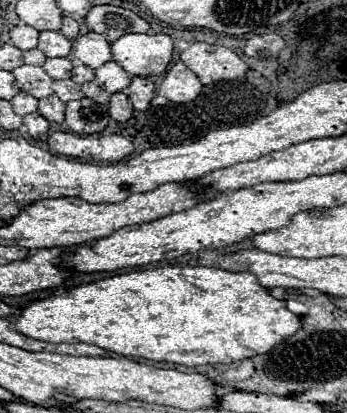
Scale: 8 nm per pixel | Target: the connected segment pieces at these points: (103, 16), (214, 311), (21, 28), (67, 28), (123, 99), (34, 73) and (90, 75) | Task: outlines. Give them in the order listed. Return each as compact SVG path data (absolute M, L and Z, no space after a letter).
M96 5L86 15L86 25L90 31L96 31L106 37L108 43L114 43L126 33L148 33L150 25L138 17L134 11L114 5Z
M156 267L73 286L62 294L36 300L22 311L14 327L32 339L48 343L82 341L122 357L198 367L206 363L236 363L264 355L302 329L302 317L288 311L286 301L276 299L252 273L234 273L216 267Z
M16 25L12 31L12 43L20 49L20 51L30 51L38 45L38 31L30 25Z
M64 15L62 17L62 29L60 29L68 39L76 39L78 37L78 33L80 33L80 25L78 25L78 21L74 19L74 17L68 17L68 15Z
M114 93L110 95L110 105L108 105L108 111L110 111L110 117L116 119L116 121L128 121L132 117L132 103L128 99L126 93Z
M20 65L18 69L12 71L12 75L16 77L18 87L22 91L34 95L36 99L42 99L42 97L52 95L52 79L48 77L48 73L42 67Z
M78 63L78 65L72 69L72 77L70 77L70 79L72 79L74 83L78 83L78 85L88 83L88 81L94 79L94 69L90 69L90 67Z

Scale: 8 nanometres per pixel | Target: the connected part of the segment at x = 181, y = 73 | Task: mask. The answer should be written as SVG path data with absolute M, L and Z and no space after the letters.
M176 61L168 69L168 73L158 89L158 93L162 97L166 97L174 103L188 103L188 101L196 99L200 95L200 91L202 91L200 79L182 61Z

